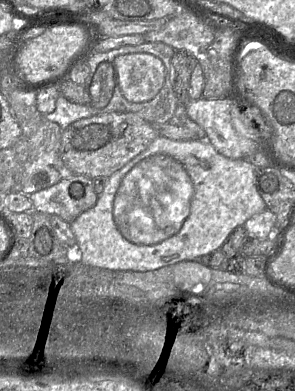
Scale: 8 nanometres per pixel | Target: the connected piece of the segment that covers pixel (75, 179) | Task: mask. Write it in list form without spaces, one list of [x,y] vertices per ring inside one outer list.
[[[69,174],[54,185],[29,194],[32,211],[57,215],[72,222],[95,205],[98,195],[93,180],[80,174]]]

